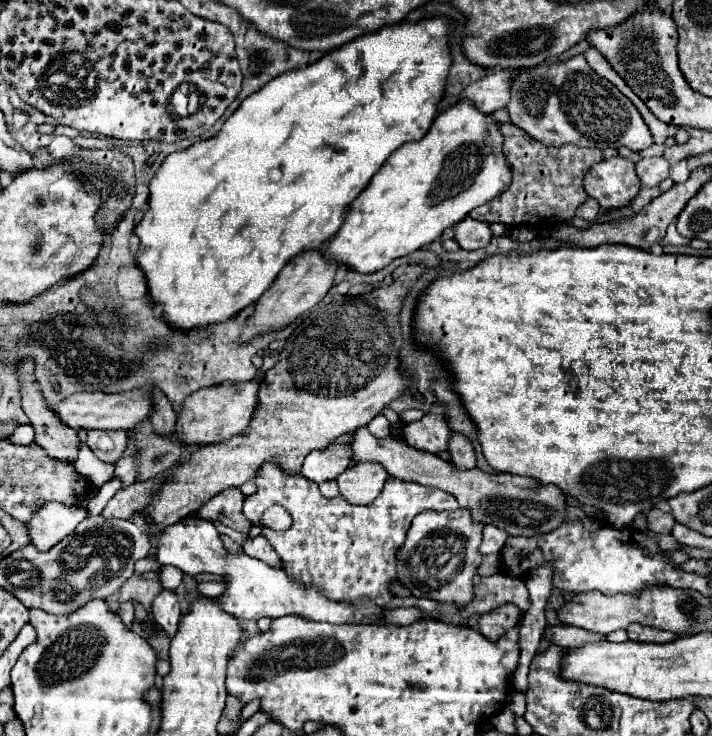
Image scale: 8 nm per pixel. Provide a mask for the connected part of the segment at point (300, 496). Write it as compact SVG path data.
M265 464L255 484L257 494L245 498L243 514L251 524L257 524L265 508L273 504L287 508L293 516L293 526L285 532L267 528L263 536L281 556L289 576L305 580L305 584L321 584L325 596L333 596L333 600L359 600L361 596L369 596L377 600L377 604L387 606L391 600L387 586L395 580L395 552L403 544L411 520L423 510L457 510L457 500L453 500L451 494L397 478L389 478L379 498L369 506L355 506L345 498L325 498L317 484L299 474L291 476L281 472L277 464Z

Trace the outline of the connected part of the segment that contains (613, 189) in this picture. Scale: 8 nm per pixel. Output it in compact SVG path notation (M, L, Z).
M605 158L585 174L585 192L595 198L601 210L619 210L629 206L639 194L641 182L635 174L635 162L629 158Z

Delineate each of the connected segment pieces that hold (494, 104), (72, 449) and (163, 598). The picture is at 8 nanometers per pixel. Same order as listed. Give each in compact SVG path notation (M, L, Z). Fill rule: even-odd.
M493 70L485 78L463 88L459 100L469 100L479 112L491 114L509 102L509 80L513 80L513 70Z
M29 358L19 364L17 376L21 384L23 410L35 428L35 442L47 452L49 458L75 464L79 436L71 428L61 428L61 424L57 424L57 416L49 412L49 406L43 400L37 382L33 380L33 362Z
M161 590L153 600L153 616L155 622L165 630L169 638L177 632L177 620L181 620L179 600L171 590Z

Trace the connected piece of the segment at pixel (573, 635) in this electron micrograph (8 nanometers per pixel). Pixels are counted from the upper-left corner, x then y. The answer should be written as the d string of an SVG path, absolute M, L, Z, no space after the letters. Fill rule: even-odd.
M547 626L543 636L555 644L555 646L561 646L561 648L579 648L583 644L589 644L589 642L601 642L605 638L601 636L593 636L591 632L581 632L579 628L569 628L569 626Z

